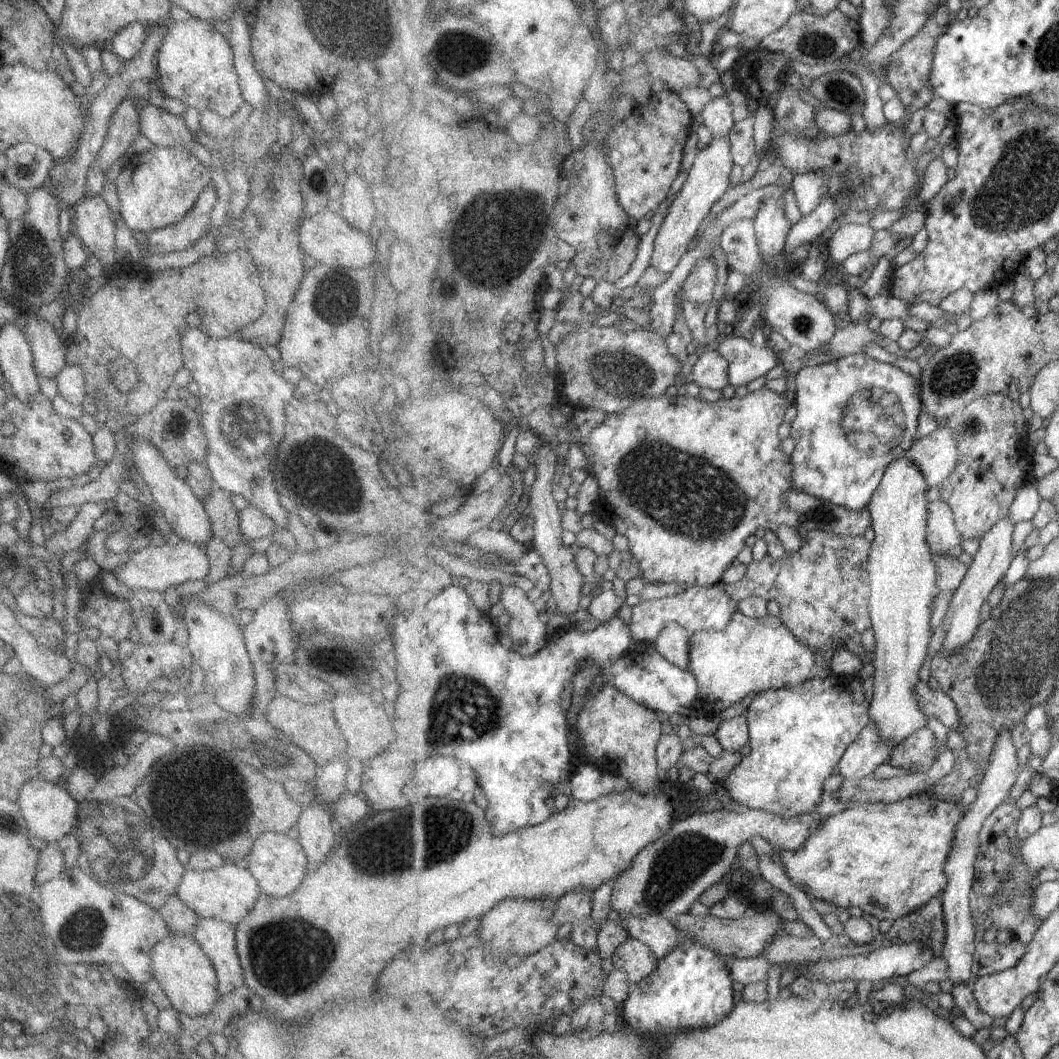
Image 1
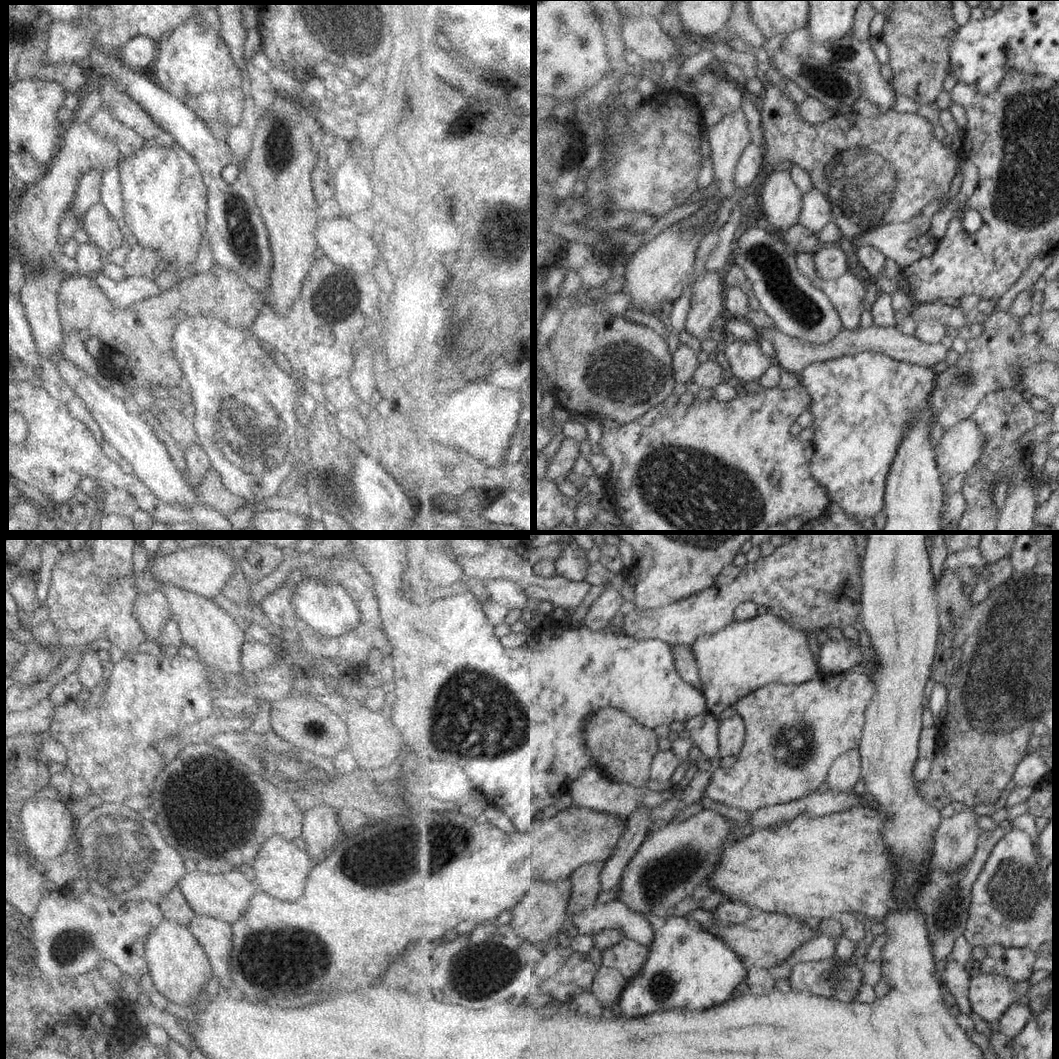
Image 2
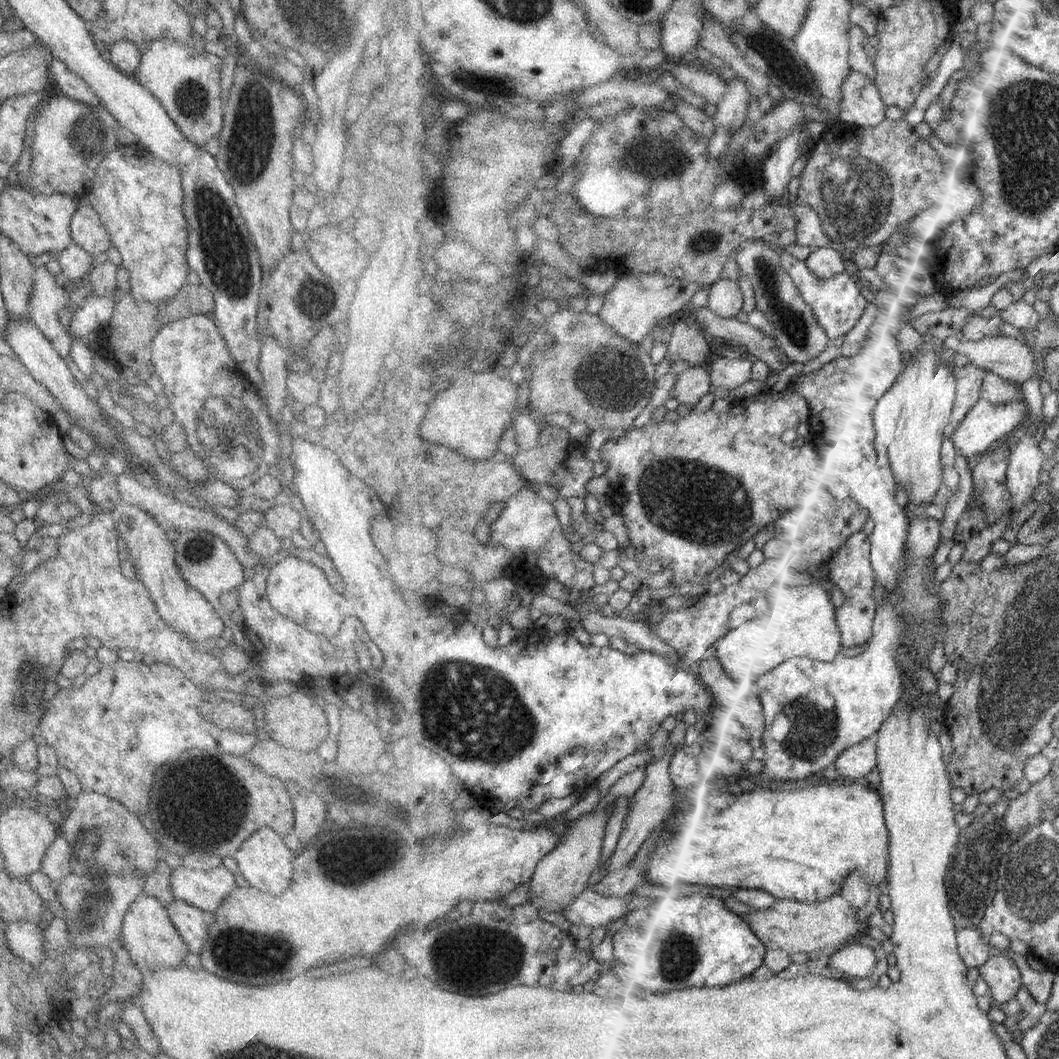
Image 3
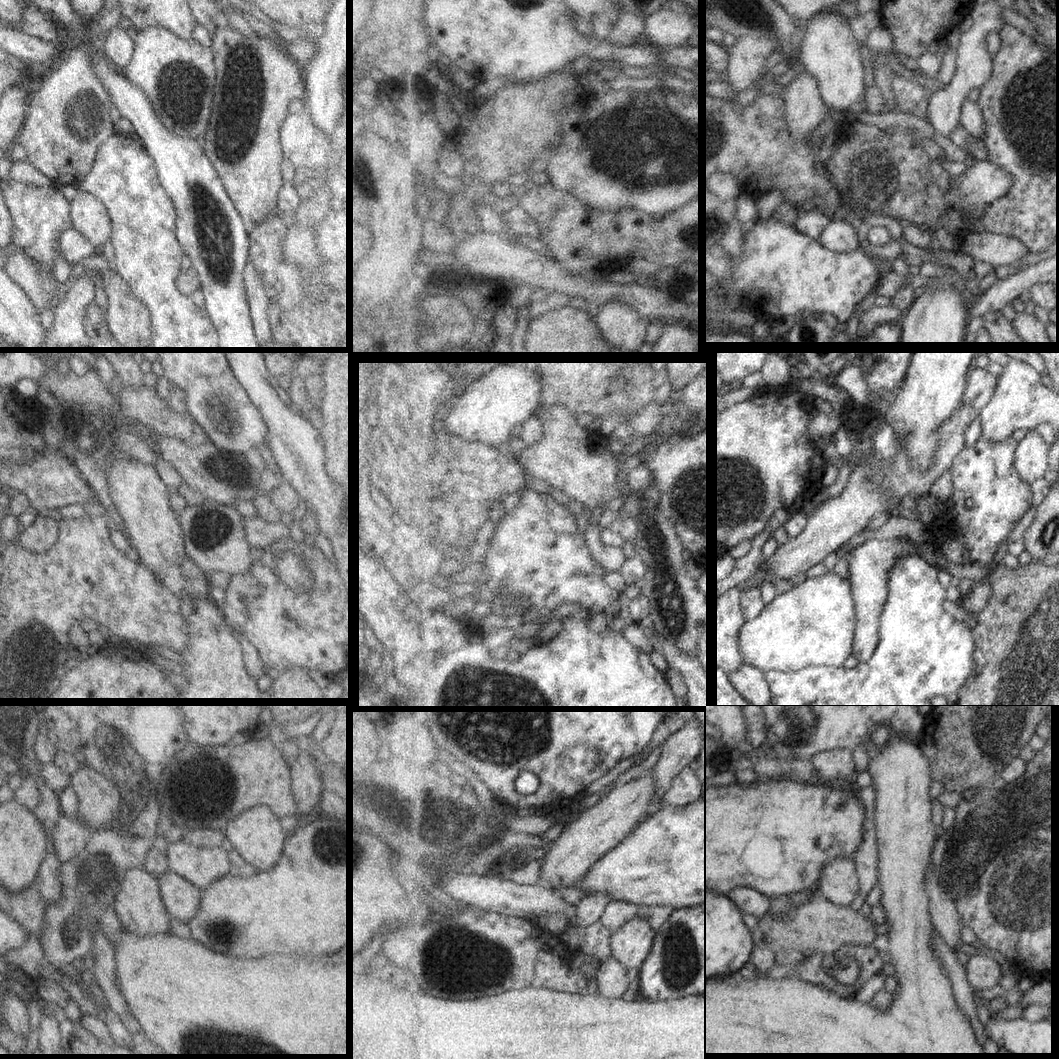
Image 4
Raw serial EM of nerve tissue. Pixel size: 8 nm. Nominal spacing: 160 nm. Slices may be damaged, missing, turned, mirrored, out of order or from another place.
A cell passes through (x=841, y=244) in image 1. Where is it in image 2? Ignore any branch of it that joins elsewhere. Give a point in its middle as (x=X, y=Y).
(x=892, y=239)

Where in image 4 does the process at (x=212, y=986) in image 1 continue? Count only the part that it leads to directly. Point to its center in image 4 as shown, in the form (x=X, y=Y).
(x=137, y=904)

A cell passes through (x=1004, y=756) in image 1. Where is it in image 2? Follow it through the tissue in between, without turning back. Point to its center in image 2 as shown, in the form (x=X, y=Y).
(x=958, y=838)

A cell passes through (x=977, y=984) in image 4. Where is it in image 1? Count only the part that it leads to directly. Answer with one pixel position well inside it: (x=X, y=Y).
(x=1000, y=994)

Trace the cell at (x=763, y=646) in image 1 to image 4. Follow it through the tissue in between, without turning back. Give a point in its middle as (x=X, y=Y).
(x=815, y=623)

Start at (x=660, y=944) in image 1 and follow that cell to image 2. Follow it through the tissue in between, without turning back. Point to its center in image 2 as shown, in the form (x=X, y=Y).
(x=617, y=915)

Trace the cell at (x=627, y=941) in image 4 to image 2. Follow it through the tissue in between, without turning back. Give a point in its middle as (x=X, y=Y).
(x=628, y=956)

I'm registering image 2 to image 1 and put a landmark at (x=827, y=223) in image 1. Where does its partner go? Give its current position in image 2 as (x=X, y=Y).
(x=834, y=223)

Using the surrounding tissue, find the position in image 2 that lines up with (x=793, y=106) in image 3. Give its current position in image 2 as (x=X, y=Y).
(x=806, y=97)

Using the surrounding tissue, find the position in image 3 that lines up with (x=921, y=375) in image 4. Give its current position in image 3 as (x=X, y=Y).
(x=908, y=377)

